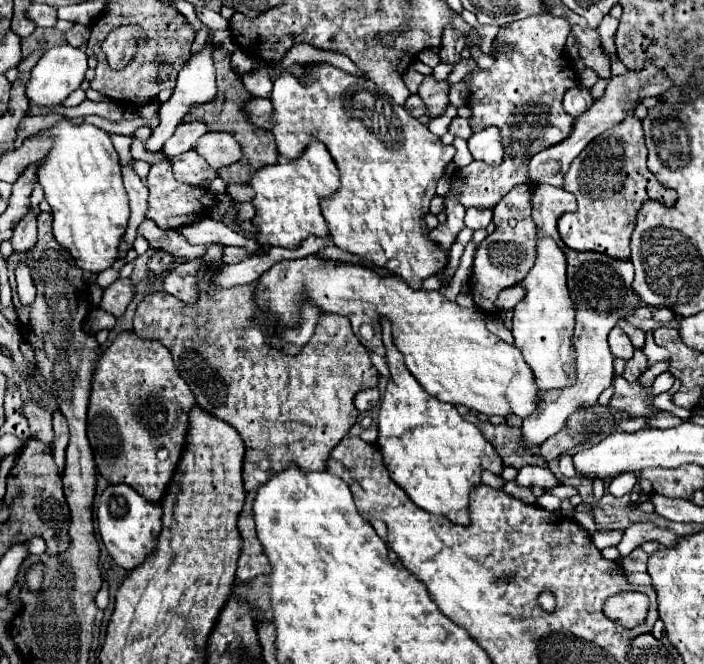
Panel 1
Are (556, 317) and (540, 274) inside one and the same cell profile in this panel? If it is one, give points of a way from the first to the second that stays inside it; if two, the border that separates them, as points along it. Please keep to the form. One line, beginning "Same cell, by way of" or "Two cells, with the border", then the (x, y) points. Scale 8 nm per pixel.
Same cell, by way of (543, 296)

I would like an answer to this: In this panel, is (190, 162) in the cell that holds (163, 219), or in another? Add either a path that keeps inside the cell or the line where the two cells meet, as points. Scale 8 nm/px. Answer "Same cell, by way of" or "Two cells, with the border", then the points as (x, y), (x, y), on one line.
Two cells, with the border (172, 165), (173, 175), (179, 183), (190, 185), (194, 188), (208, 189)

